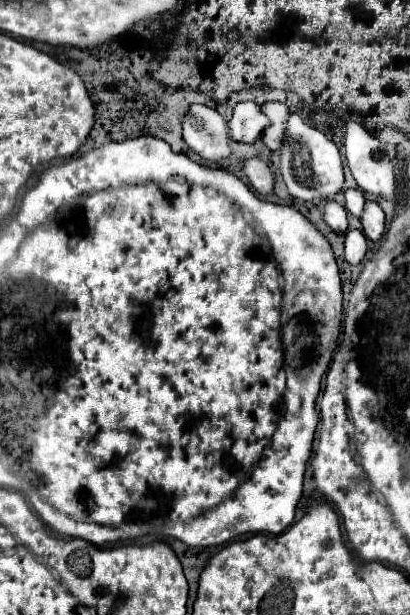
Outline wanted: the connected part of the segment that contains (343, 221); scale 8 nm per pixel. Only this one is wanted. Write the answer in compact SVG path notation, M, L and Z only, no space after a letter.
M328 201L326 203L326 207L324 207L324 221L338 235L344 235L348 231L348 213L338 201Z

